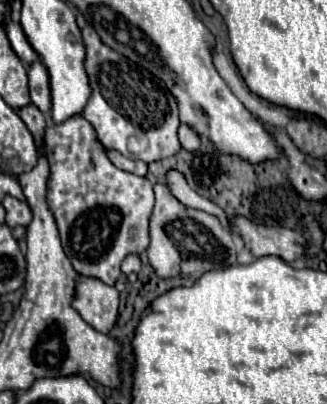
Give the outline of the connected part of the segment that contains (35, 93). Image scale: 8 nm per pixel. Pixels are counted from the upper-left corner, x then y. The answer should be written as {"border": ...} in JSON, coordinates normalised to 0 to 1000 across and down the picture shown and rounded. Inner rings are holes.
{"border":[[[110,149],[92,158],[86,173],[92,193],[92,243],[128,277],[153,277],[153,208],[147,208],[147,173],[141,163]]]}

